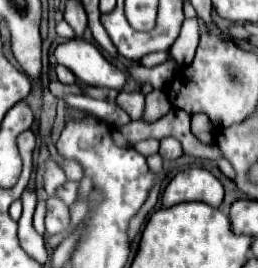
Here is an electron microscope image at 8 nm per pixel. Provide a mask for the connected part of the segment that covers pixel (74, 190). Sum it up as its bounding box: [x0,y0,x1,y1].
[59,181,79,205]

